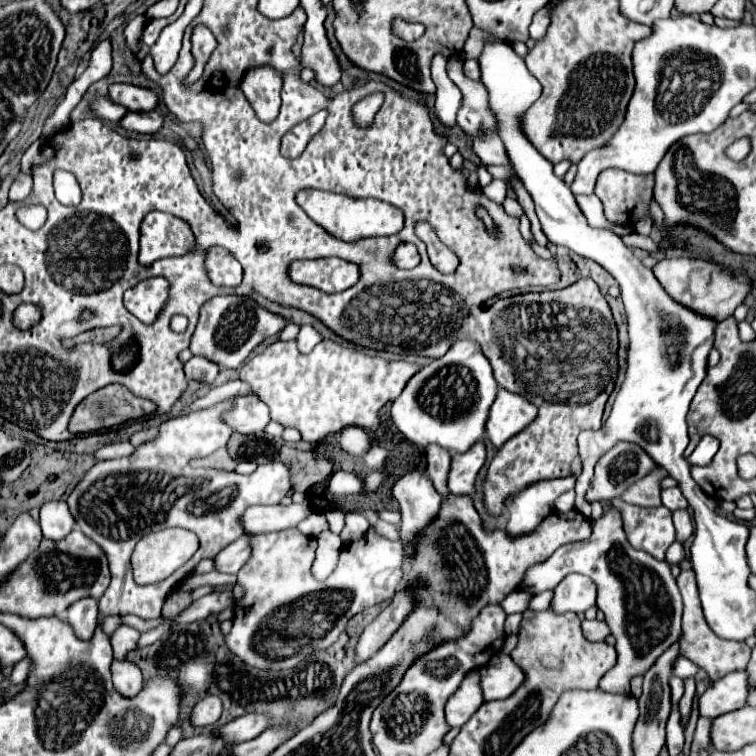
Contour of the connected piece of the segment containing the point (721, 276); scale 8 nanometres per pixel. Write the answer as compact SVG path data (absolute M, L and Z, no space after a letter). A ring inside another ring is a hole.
M689 256L663 258L653 268L653 272L673 300L677 300L679 304L687 308L693 308L699 314L711 316L715 320L725 320L733 316L735 308L741 306L753 290L751 278L747 276L745 268L731 268L731 266L715 264L711 260L701 260L701 258L689 258Z

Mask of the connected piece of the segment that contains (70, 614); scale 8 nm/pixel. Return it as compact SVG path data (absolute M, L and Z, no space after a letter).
M91 598L77 600L67 610L67 622L71 624L71 628L75 630L79 640L83 640L83 642L91 640L91 636L95 634L95 628L97 628L97 602Z

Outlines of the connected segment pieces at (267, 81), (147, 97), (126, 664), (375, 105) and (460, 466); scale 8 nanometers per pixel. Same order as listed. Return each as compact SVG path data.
M269 64L255 66L243 76L241 90L261 121L275 120L275 111L279 111L281 105L281 86L283 74L271 68Z
M111 84L109 98L129 110L155 110L159 104L155 90L135 84Z
M127 658L113 660L111 672L113 672L113 684L115 684L117 692L121 692L123 696L135 696L141 690L143 674L135 662L131 662Z
M371 94L360 100L353 106L353 118L357 126L371 124L373 116L383 104L383 94Z
M483 442L475 444L475 448L471 448L471 452L453 454L451 480L449 480L451 494L455 494L455 496L475 494L475 480L477 480L479 470L485 464L485 458L487 458L487 450L485 450Z

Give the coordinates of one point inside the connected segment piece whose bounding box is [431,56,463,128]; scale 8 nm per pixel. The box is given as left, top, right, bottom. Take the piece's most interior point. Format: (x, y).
(449, 99)

